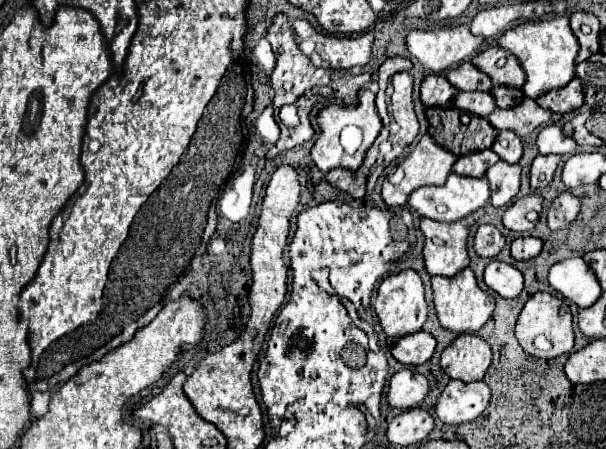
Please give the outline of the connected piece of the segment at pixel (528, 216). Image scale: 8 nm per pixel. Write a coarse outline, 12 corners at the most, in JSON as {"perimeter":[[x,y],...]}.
{"perimeter":[[520,197],[510,205],[502,223],[510,231],[534,229],[542,197]]}

